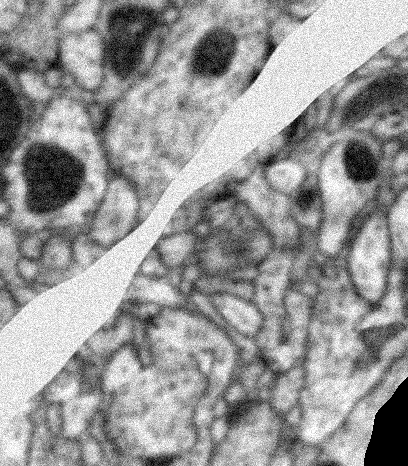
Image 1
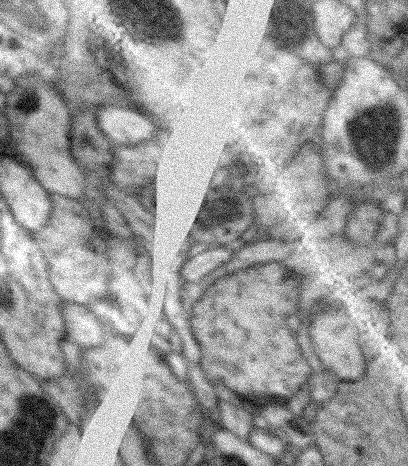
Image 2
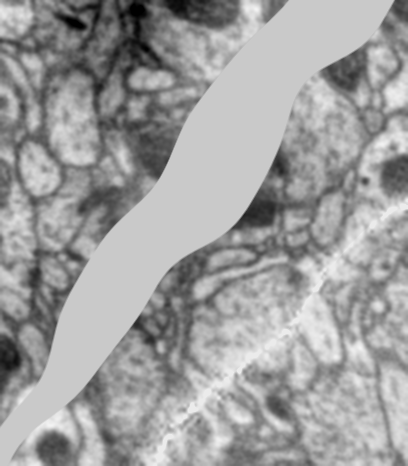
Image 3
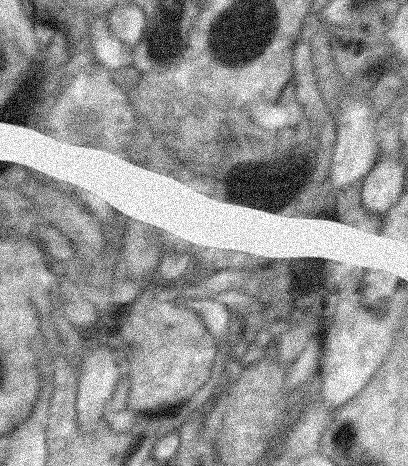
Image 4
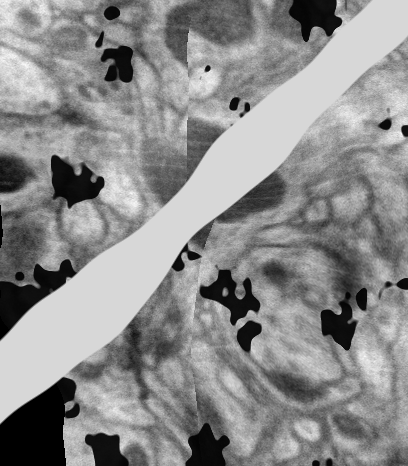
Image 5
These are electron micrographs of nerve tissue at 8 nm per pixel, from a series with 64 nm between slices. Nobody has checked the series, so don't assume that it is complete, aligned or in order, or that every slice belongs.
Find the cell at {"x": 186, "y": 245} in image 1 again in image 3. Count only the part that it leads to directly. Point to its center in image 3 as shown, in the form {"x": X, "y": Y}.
{"x": 295, "y": 219}

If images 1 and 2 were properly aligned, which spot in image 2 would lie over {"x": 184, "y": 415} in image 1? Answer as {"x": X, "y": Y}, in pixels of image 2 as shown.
{"x": 212, "y": 349}

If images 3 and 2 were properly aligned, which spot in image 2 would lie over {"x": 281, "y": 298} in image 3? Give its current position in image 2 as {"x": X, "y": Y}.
{"x": 282, "y": 297}

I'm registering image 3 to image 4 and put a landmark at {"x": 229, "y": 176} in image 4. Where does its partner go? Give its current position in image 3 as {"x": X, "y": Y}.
{"x": 276, "y": 204}

